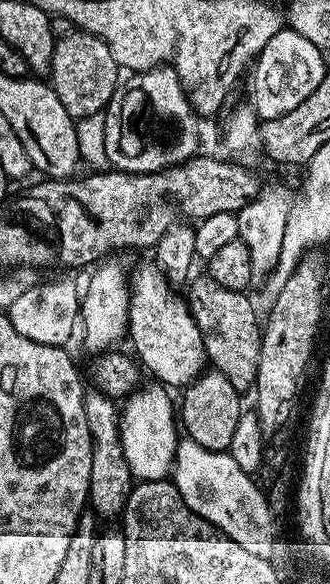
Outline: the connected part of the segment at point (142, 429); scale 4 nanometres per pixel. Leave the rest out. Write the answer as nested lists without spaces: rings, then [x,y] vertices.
[[[141,386],[131,392],[123,400],[120,411],[122,453],[126,457],[126,465],[130,467],[133,480],[136,481],[168,479],[174,467],[178,446],[178,415],[174,410],[174,399],[168,396],[171,394],[163,386],[151,386]]]

